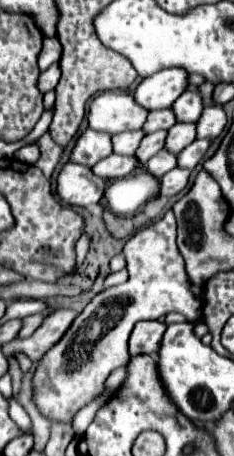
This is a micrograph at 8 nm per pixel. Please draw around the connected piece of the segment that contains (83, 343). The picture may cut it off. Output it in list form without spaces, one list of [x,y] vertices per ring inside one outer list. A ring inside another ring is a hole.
[[[166,211],[160,221],[148,225],[144,231],[134,233],[124,247],[124,255],[130,273],[128,281],[98,293],[74,319],[62,341],[38,363],[34,403],[52,421],[72,423],[74,415],[104,391],[104,381],[110,371],[130,361],[128,337],[138,321],[160,319],[170,311],[186,315],[188,321],[202,315],[202,305],[190,289],[190,279],[176,247],[176,217],[172,211]]]

